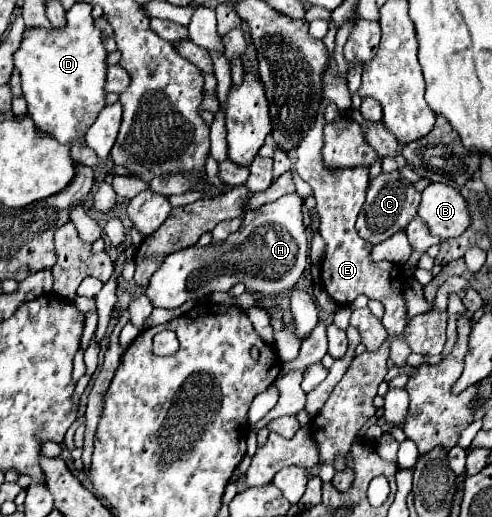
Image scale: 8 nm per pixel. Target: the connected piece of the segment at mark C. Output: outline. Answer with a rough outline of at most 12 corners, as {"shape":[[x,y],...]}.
{"shape":[[398,170],[370,184],[356,220],[374,244],[408,226],[420,192]]}

